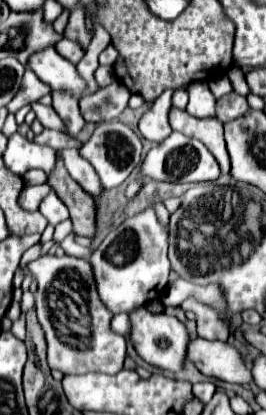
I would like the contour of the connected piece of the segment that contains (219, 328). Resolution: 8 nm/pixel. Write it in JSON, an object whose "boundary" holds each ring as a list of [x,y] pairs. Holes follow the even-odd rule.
{"boundary":[[[194,299],[184,301],[182,305],[184,311],[192,311],[196,315],[196,325],[198,325],[198,337],[210,339],[210,341],[226,341],[228,339],[228,325],[218,317],[216,311],[208,309],[202,303],[196,303]],[[202,323],[202,329],[200,329]]]}

